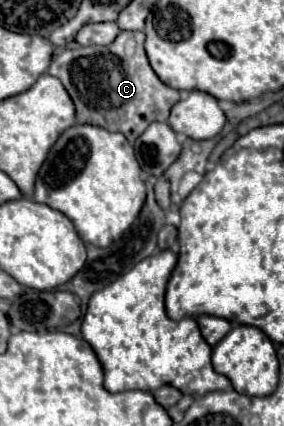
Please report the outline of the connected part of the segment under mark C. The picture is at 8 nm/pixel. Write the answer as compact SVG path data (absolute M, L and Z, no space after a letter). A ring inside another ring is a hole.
M122 31L114 43L106 45L106 47L76 47L76 49L66 49L62 51L58 57L52 59L48 73L58 77L64 85L64 89L70 93L74 105L76 105L76 123L88 123L88 125L96 125L96 127L104 127L108 131L118 131L122 135L126 135L126 139L130 143L134 143L138 139L138 135L142 135L142 131L146 131L146 127L154 121L166 121L170 115L170 109L174 107L174 103L178 103L180 93L172 87L168 87L166 83L162 83L158 79L158 75L152 71L148 59L146 59L146 51L144 51L144 31Z

